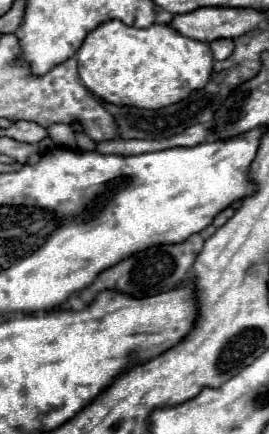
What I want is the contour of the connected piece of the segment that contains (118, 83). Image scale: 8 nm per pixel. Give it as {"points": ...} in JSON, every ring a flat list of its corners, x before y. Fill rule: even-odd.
{"points":[[108,20,92,30,76,52,82,84,106,102,158,110,176,104,190,92,204,88,212,72,212,50,208,42,186,38,168,24,134,28,120,20]]}

